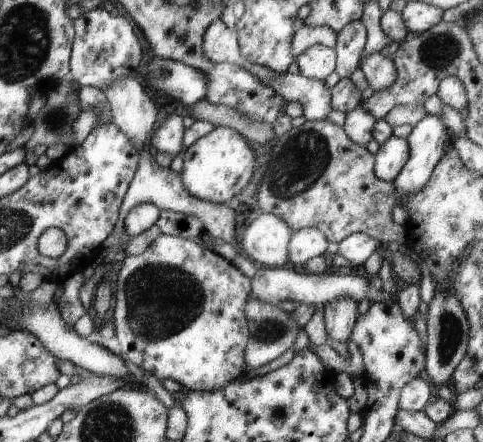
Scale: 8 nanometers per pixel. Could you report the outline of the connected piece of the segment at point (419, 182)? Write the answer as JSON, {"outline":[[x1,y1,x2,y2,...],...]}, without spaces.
{"outline":[[428,113,421,122,415,124,407,140,409,141,409,158,393,181,395,188,397,188,399,200,409,198,411,194,419,194,423,190,423,187,431,178,435,166,450,148,447,145,447,125,443,122,441,116,432,113]]}

